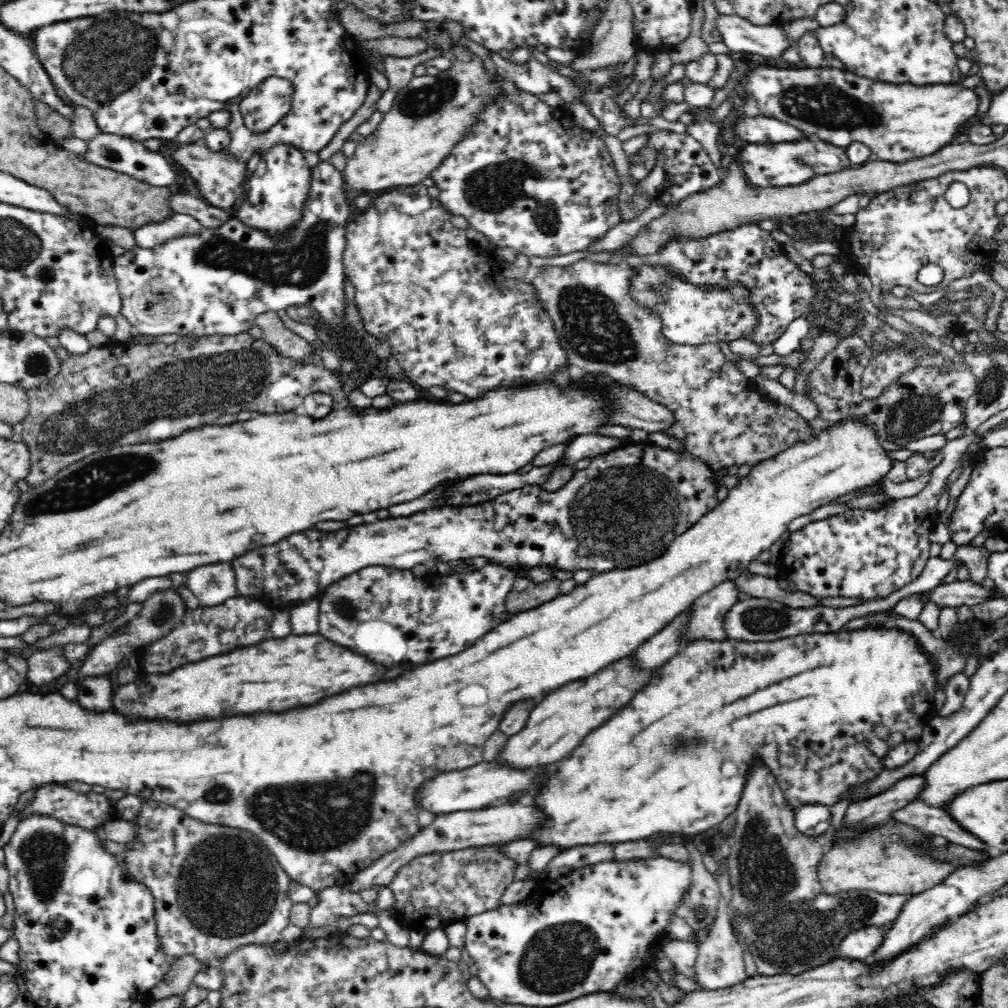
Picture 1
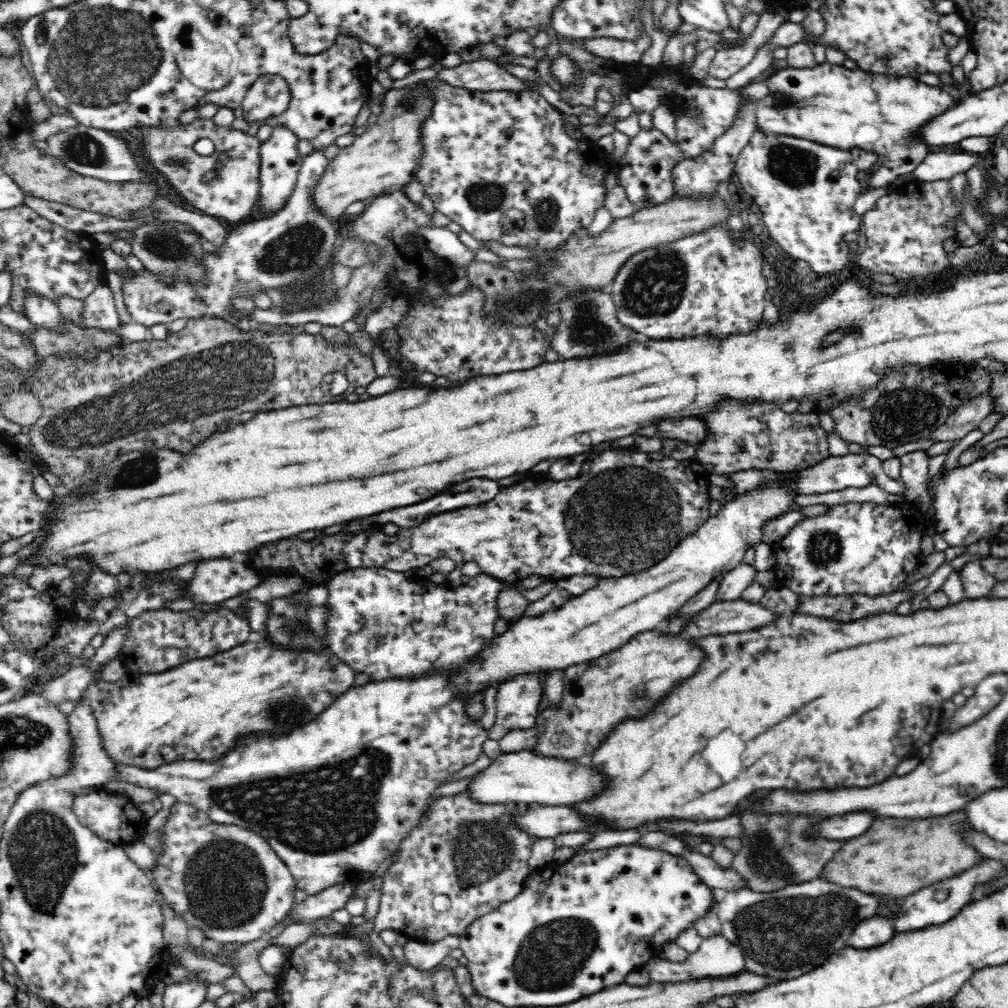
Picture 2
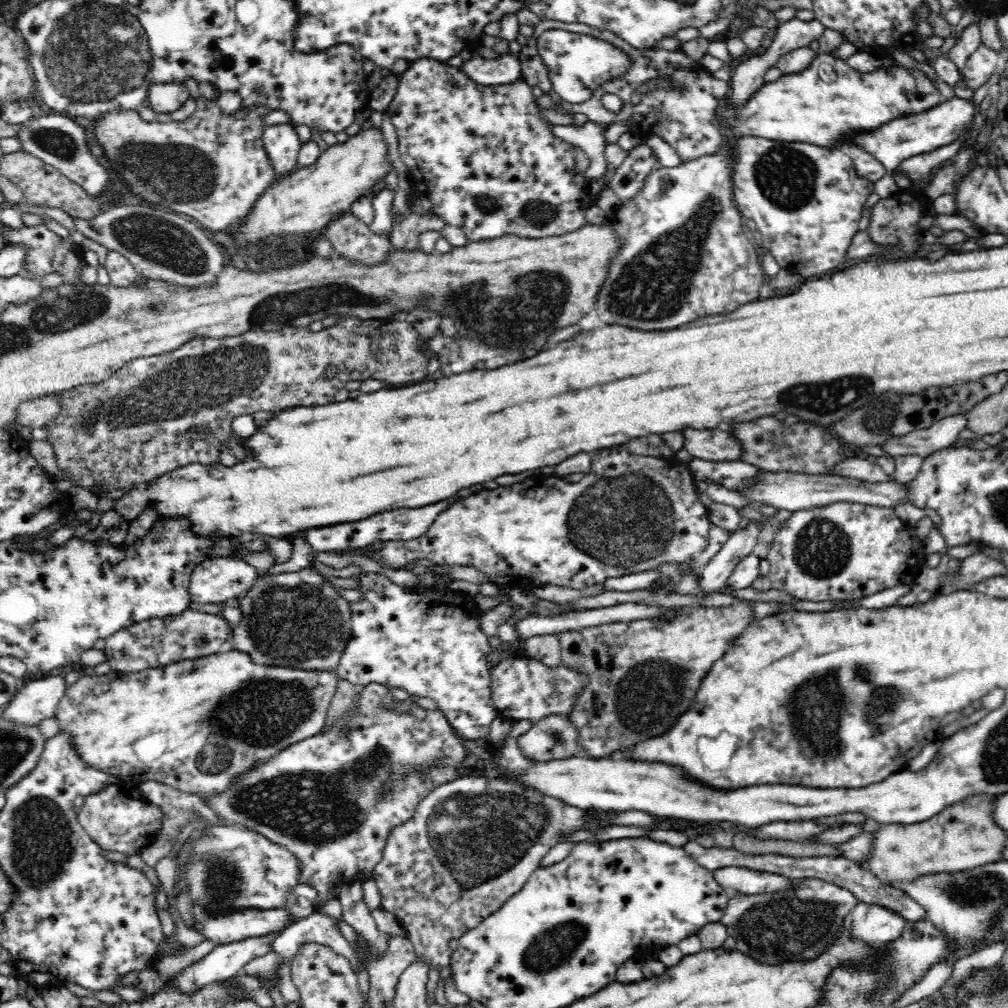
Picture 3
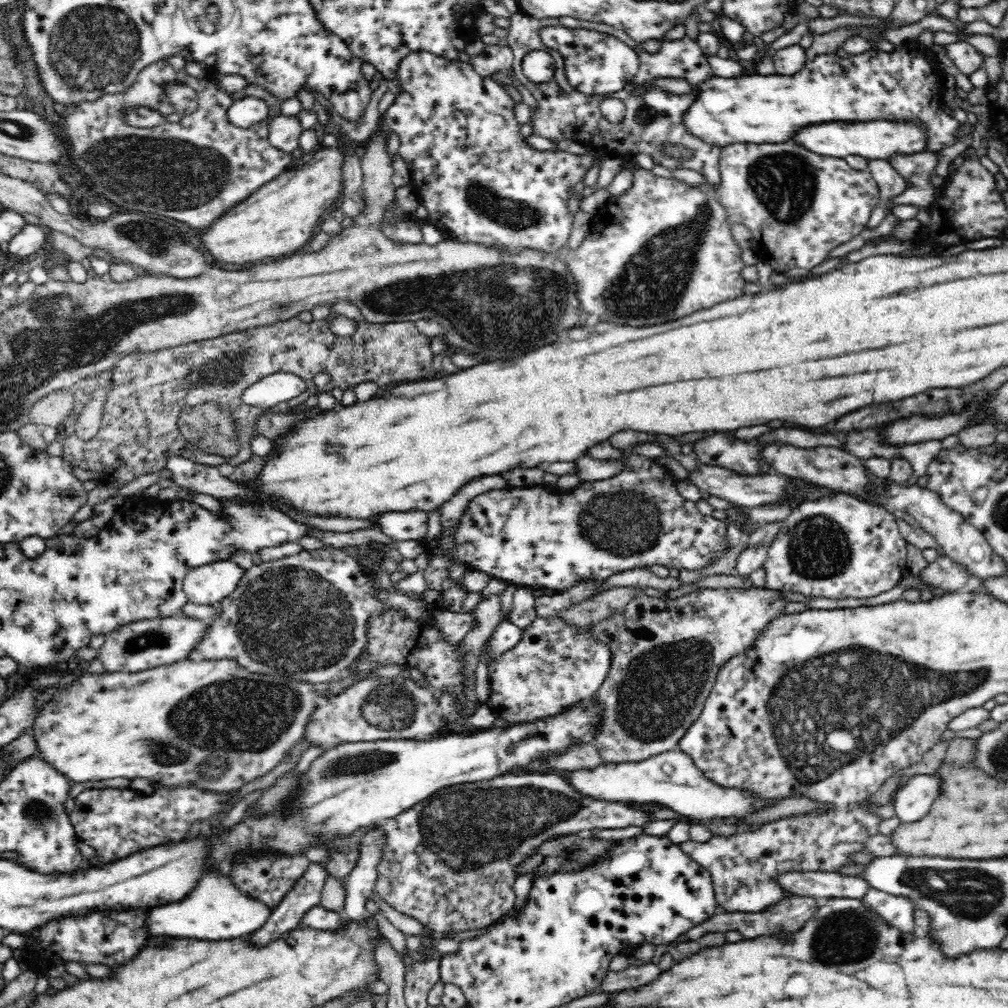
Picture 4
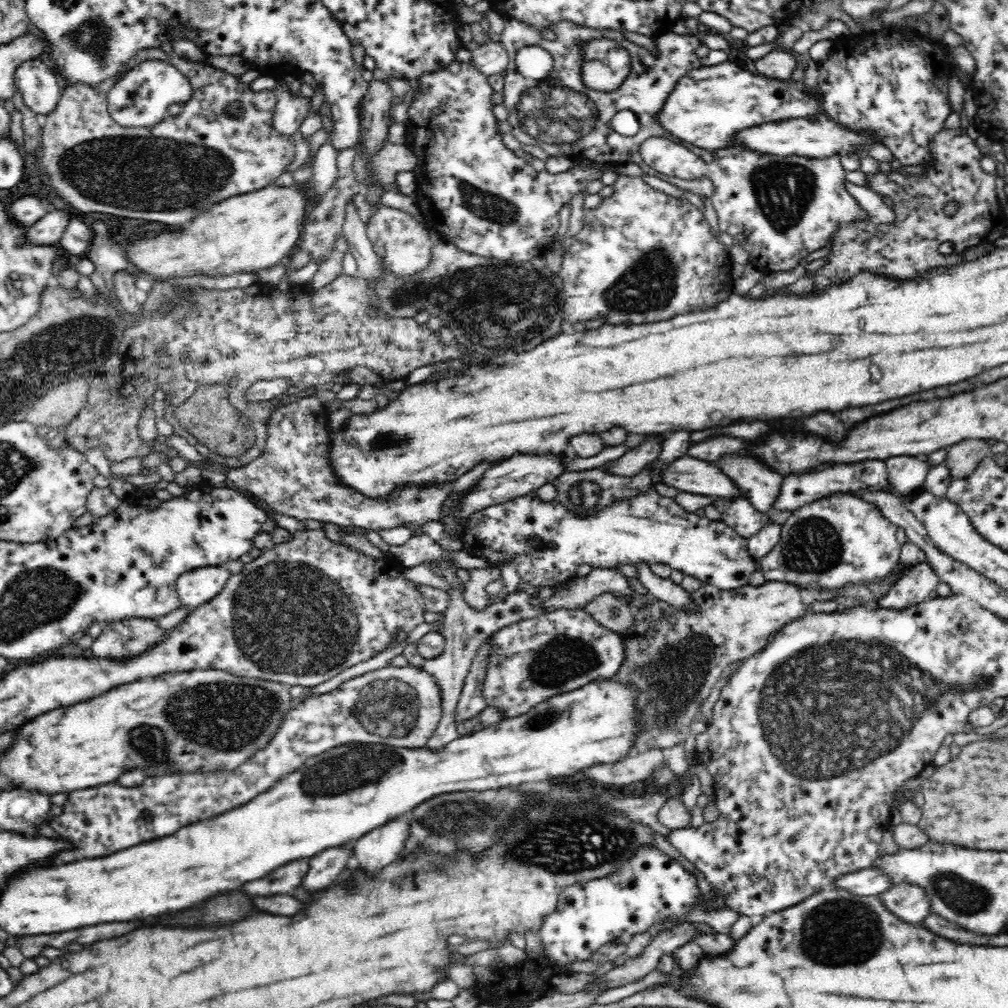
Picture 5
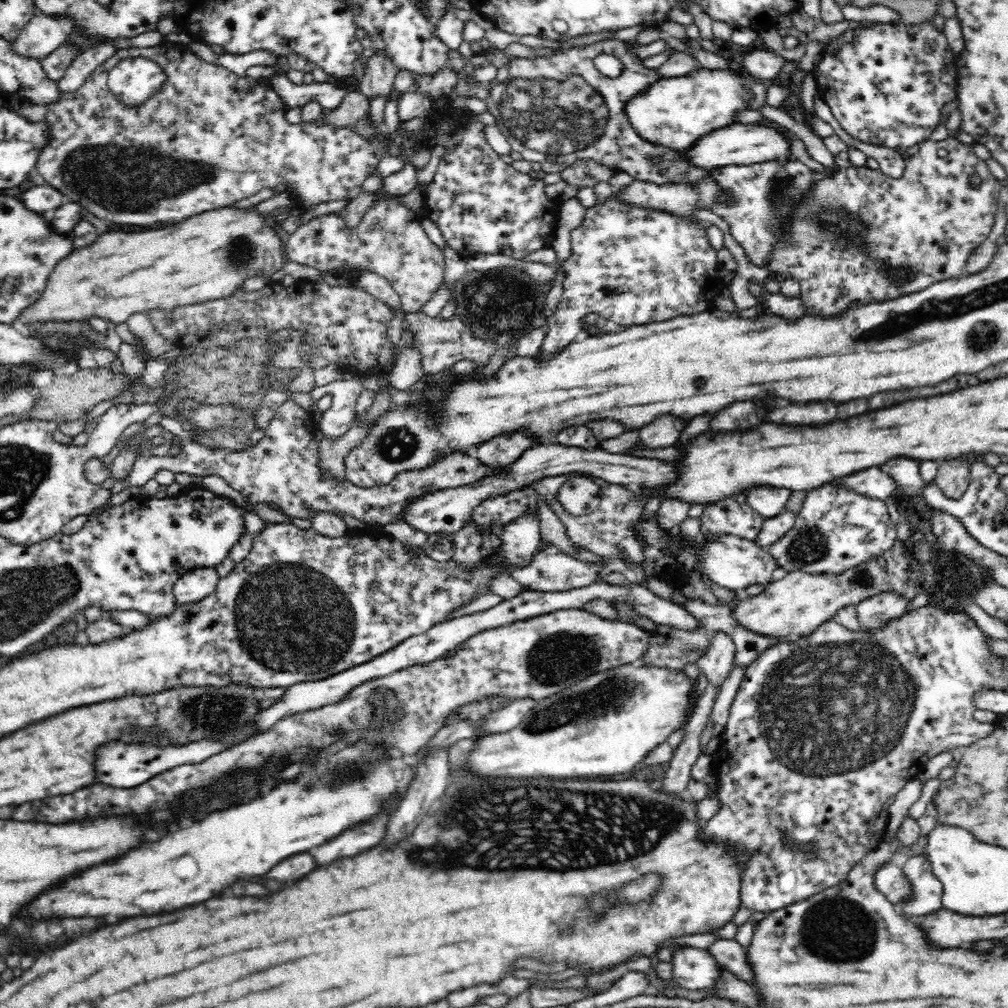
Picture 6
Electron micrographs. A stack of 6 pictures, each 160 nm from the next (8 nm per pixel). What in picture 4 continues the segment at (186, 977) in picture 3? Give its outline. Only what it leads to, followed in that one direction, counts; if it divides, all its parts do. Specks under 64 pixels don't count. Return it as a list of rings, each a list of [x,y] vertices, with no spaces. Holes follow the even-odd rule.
[[[311,862],[306,872],[294,883],[292,890],[272,908],[264,926],[248,935],[249,940],[258,944],[268,944],[280,934],[286,934],[288,930],[294,930],[296,926],[301,925],[300,918],[304,916],[304,912],[318,906],[328,877],[326,862]]]

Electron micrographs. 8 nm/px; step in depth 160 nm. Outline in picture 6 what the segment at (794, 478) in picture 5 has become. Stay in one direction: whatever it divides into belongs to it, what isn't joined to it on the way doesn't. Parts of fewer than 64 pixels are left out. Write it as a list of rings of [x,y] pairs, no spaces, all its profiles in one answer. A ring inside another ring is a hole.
[[[872,467],[844,478],[836,479],[836,484],[845,484],[848,488],[870,498],[886,500],[895,496],[897,485],[895,480],[879,467]]]

